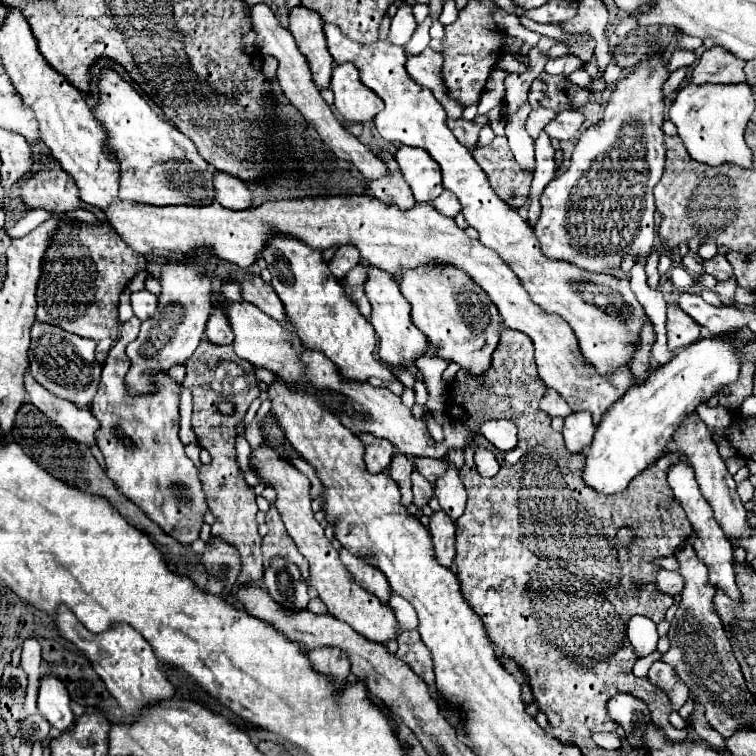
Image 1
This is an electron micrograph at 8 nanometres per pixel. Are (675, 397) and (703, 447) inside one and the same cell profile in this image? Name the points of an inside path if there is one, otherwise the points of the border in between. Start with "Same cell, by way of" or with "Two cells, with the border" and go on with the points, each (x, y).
Two cells, with the border (671, 448), (674, 432), (677, 431), (679, 427), (681, 427), (682, 422), (689, 415), (697, 411)

